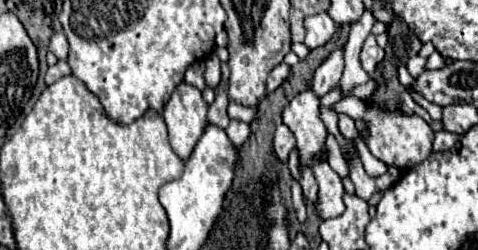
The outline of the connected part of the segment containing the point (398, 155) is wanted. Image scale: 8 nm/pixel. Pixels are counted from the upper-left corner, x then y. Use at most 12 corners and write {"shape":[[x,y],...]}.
{"shape":[[359,97],[333,107],[365,123],[369,151],[401,171],[427,159],[433,129]]}

